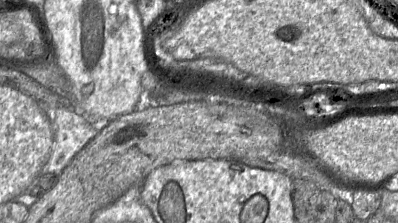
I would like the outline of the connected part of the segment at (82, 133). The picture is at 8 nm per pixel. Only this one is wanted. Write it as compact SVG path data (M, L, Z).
M54 107L53 148L41 175L61 174L74 156L98 134L99 126L75 113L74 107Z

